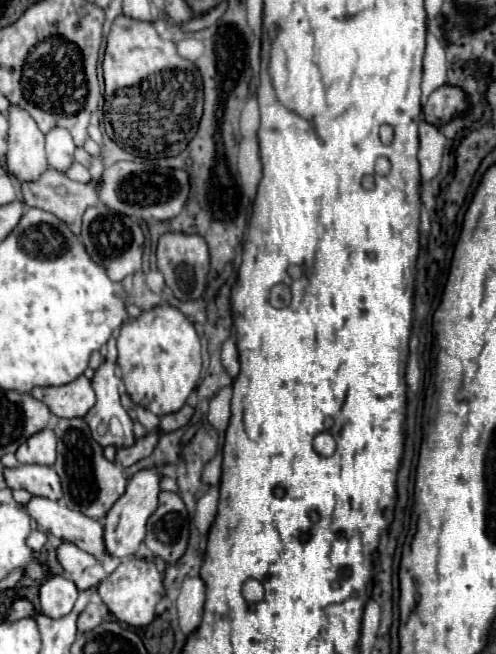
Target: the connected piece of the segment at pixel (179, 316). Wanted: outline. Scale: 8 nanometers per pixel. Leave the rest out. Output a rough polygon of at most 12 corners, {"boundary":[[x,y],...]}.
{"boundary":[[158,305],[122,325],[118,365],[158,417],[200,379],[202,341]]}

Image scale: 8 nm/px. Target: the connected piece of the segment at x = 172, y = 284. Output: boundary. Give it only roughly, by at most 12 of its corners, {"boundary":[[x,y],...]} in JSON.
{"boundary":[[164,233],[156,263],[180,301],[198,299],[210,267],[204,237]]}

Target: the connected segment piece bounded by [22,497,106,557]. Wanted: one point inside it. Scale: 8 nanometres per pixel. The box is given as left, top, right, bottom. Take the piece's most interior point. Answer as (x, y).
(54, 517)

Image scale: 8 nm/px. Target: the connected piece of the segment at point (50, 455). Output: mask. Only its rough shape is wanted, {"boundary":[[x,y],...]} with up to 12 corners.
{"boundary":[[42,429],[16,451],[20,463],[54,465],[56,435]]}

